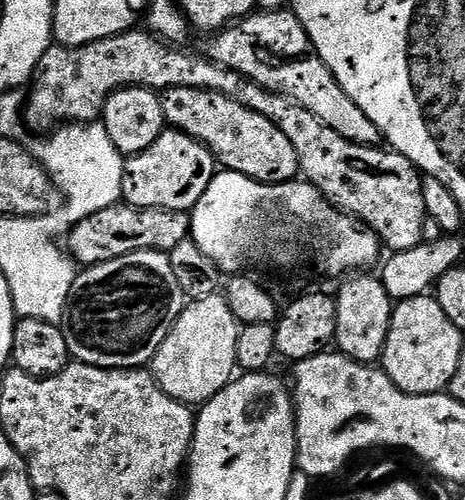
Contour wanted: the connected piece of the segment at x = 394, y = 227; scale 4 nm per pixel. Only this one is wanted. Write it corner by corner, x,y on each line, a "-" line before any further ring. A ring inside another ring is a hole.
132,29
105,37
101,41
93,41
84,47
60,47
53,45
41,57
39,70
29,87
29,98
25,103
25,123
39,133
47,133
60,125
72,123
94,123
100,118
107,104
107,98
122,87
150,87
152,91
164,92
168,87
188,87
189,89
205,89
213,93
221,93
257,113
261,117
269,117
289,141
293,141
293,149
297,149
299,169
302,178
310,186
326,198
330,199
340,211
346,211
354,219
360,219
376,232
382,240
382,246
388,252
408,251
423,242
423,222
427,220
425,197
423,196
423,179
413,164
394,149
382,151
382,146
366,147
353,141
345,141
341,133
329,129
325,121
321,121
309,109
297,105
289,97
276,91
265,89
254,83
249,77
207,58
206,54
195,51
183,51
182,46
172,45
151,34
146,29

